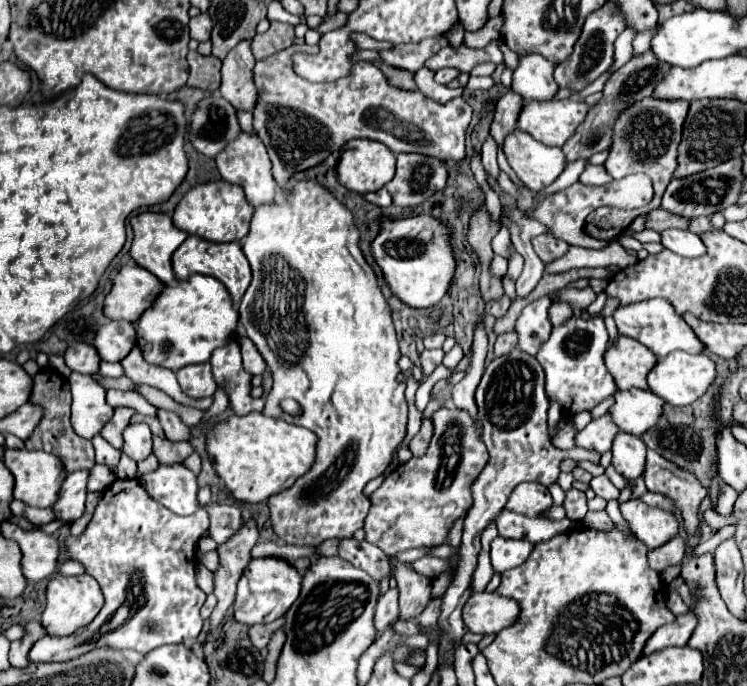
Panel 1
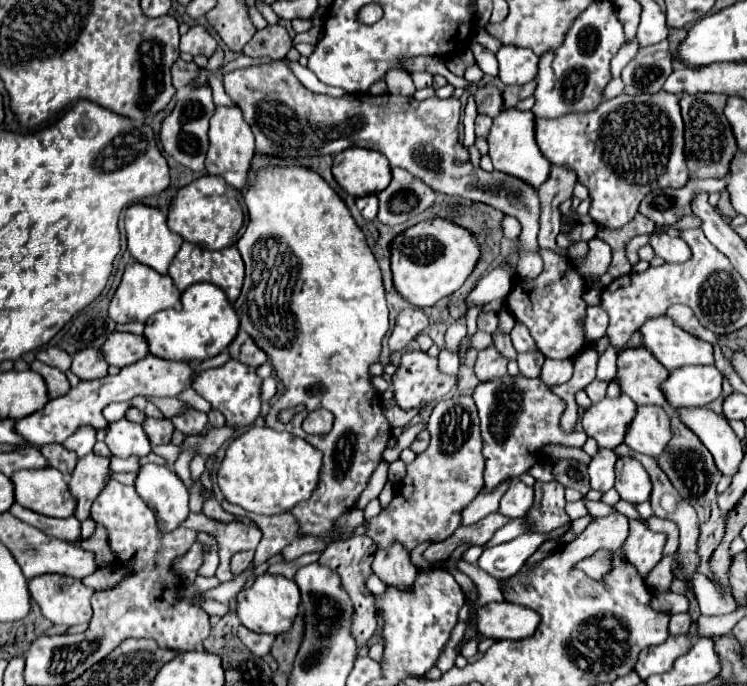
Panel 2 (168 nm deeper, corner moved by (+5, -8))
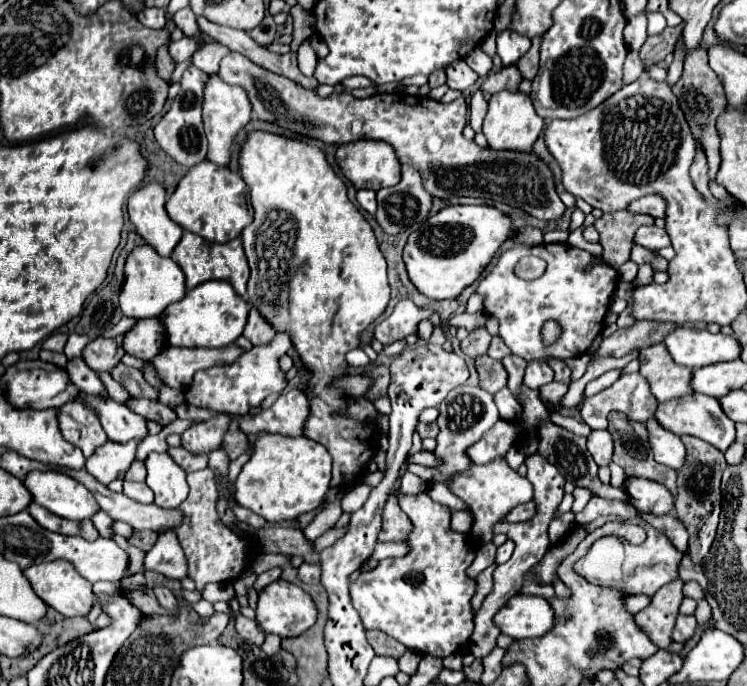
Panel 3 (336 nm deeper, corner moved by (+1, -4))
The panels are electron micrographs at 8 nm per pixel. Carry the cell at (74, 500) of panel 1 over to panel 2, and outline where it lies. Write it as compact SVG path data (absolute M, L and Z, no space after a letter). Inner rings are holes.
M91 452L77 462L77 466L71 474L69 488L71 488L73 496L77 498L75 518L79 518L81 522L91 516L89 510L91 510L93 500L99 496L99 492L105 488L105 484L111 478L109 464L111 464L111 458L97 456Z

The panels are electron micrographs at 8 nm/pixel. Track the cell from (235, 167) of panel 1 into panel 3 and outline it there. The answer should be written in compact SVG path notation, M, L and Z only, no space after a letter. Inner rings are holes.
M213 74L205 88L205 104L203 104L203 122L205 122L205 134L209 140L207 160L211 160L217 166L229 166L231 146L235 144L239 130L243 130L245 124L249 124L249 120L251 120L251 104L245 90L237 86L229 86Z

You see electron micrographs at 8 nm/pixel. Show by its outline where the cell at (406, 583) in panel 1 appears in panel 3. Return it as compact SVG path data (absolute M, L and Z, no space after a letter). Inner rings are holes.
M391 494L383 510L383 528L379 532L379 542L405 542L411 532L413 532L411 520L399 508L397 498Z

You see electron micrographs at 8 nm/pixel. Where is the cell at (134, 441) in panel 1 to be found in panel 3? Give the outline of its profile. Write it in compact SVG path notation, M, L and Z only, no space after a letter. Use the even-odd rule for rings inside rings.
M81 394L81 398L97 410L101 416L101 426L109 440L125 444L133 438L147 438L147 420L135 412L131 412L127 406L117 404L115 400L93 400L93 396Z

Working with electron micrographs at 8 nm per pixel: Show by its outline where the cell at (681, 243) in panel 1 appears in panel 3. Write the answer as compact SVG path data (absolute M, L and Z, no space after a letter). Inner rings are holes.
M641 226L635 234L635 242L645 246L647 250L661 250L665 246L671 246L671 238L667 230L657 226Z

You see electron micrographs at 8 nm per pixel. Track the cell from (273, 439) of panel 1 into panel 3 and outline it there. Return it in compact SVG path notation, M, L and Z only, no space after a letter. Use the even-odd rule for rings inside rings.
M271 432L257 434L251 448L251 458L241 468L235 482L235 500L267 522L295 520L299 514L309 512L323 504L331 482L331 456L329 452L305 436L281 436Z

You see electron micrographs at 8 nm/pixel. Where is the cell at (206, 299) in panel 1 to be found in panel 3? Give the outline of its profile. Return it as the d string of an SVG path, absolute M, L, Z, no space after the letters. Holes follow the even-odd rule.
M209 280L189 290L183 300L165 308L161 322L165 326L169 346L223 348L243 334L247 322L247 302L233 292L231 284L225 284L223 280Z

